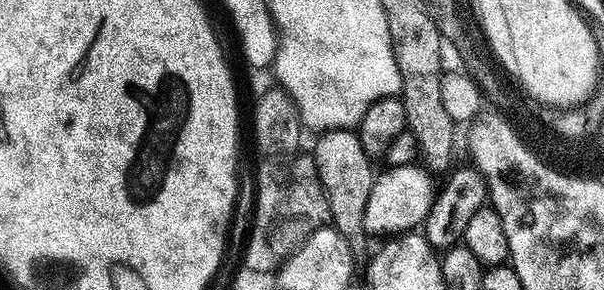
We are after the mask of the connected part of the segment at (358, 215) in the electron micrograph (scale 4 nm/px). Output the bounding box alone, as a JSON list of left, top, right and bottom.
[312,130,376,264]

